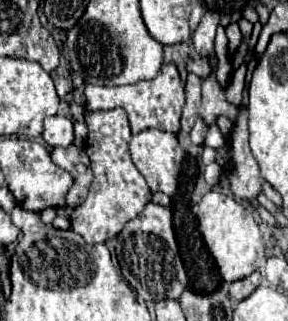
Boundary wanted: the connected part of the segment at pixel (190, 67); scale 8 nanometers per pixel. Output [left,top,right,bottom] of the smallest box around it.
[187,58,211,78]

